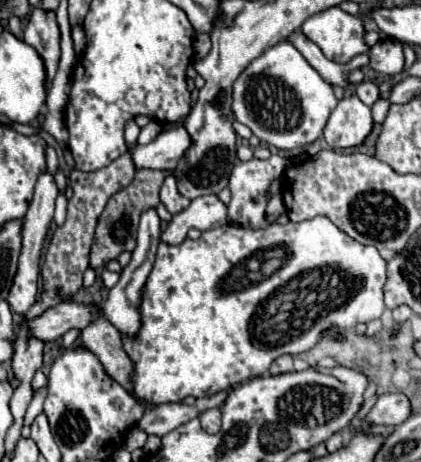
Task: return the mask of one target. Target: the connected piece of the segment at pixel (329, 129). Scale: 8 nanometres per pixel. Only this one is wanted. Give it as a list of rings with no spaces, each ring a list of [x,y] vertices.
[[[348,94],[330,114],[330,120],[324,128],[324,138],[334,150],[354,148],[364,144],[366,136],[372,132],[372,126],[374,120],[370,106],[362,104],[356,94]]]

